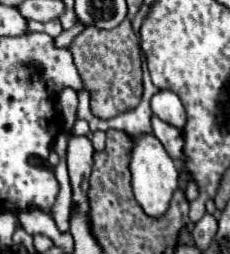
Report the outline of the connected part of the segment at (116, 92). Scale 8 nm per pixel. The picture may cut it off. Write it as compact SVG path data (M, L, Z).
M126 18L120 26L112 30L86 28L70 44L70 52L86 84L86 90L92 94L90 104L96 116L112 118L120 112L134 108L140 102L140 96L142 96L140 52L138 52L138 42L136 42L130 18Z

